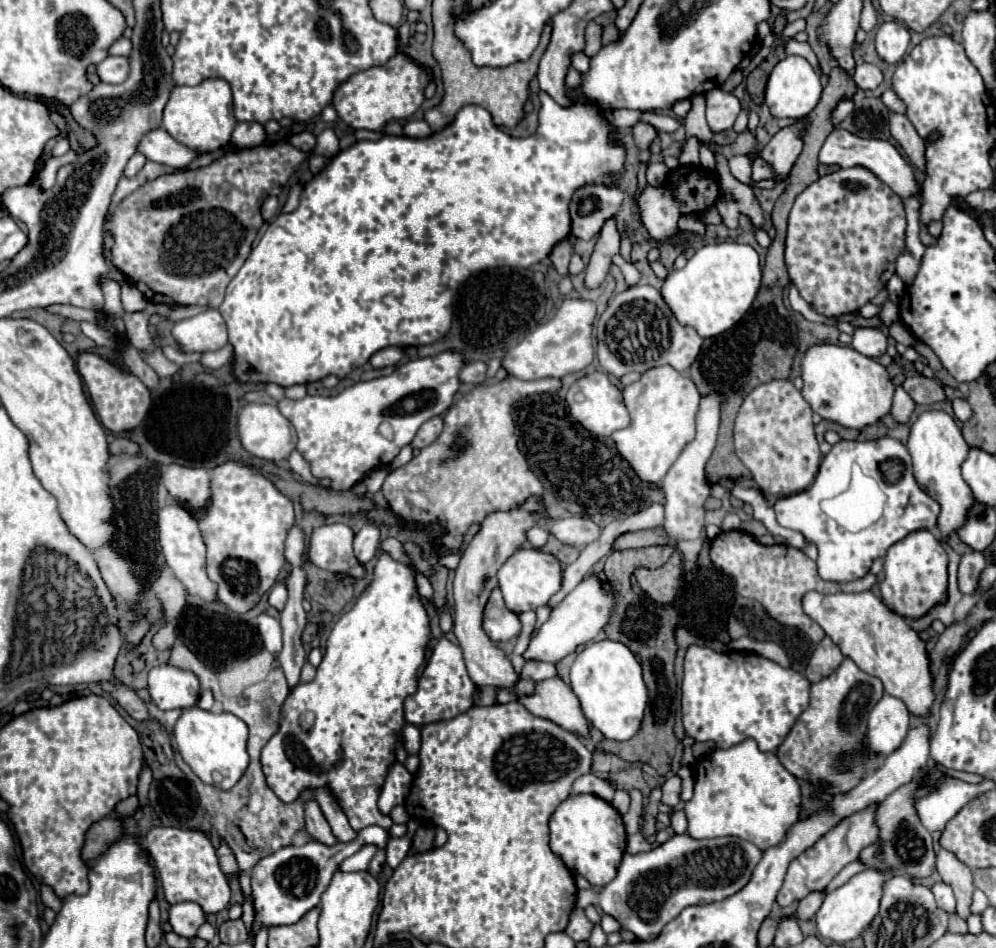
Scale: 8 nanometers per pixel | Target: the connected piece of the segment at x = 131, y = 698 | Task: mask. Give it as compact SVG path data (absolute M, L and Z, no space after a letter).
M100 683L100 685L118 699L120 707L122 707L132 719L136 719L136 721L152 719L150 713L148 713L148 709L146 709L146 703L136 695L134 689L128 689L128 687L122 685L122 683L118 683L118 685L114 685L114 683Z

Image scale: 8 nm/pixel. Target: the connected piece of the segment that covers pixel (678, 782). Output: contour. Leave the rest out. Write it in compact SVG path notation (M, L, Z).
M672 775L670 779L666 779L666 783L662 785L662 803L670 807L678 805L680 789L682 789L682 779L678 775Z

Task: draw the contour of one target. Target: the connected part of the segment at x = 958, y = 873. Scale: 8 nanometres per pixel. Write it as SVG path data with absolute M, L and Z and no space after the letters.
M940 849L938 857L936 857L936 871L940 873L942 881L954 889L956 913L962 919L968 919L970 905L972 905L972 893L976 889L976 887L972 887L972 869L968 869L964 863L960 863L950 851Z

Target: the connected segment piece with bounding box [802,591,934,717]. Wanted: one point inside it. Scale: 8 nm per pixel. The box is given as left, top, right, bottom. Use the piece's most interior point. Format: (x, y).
(882, 644)

